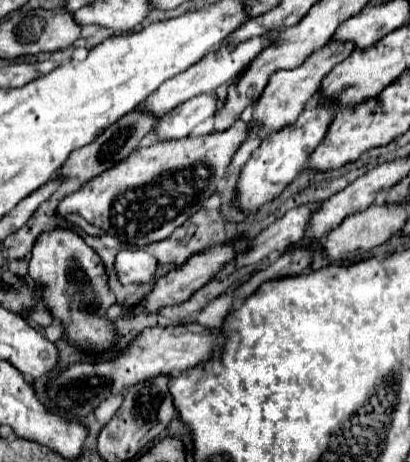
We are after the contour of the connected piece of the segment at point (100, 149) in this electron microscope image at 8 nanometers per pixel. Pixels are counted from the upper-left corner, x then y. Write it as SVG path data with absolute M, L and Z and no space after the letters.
M138 109L130 111L126 117L122 117L122 121L116 121L114 125L110 125L110 129L106 129L102 133L102 137L98 137L98 141L92 141L90 145L84 145L82 149L76 149L74 153L70 153L70 161L66 161L66 165L62 165L62 169L58 171L62 177L78 177L82 181L88 181L96 175L100 175L102 171L118 165L122 159L126 159L138 145L140 141L150 133L150 129L154 129L154 121L158 121L158 117L154 117L150 113L150 117L146 117L146 113L138 113Z

